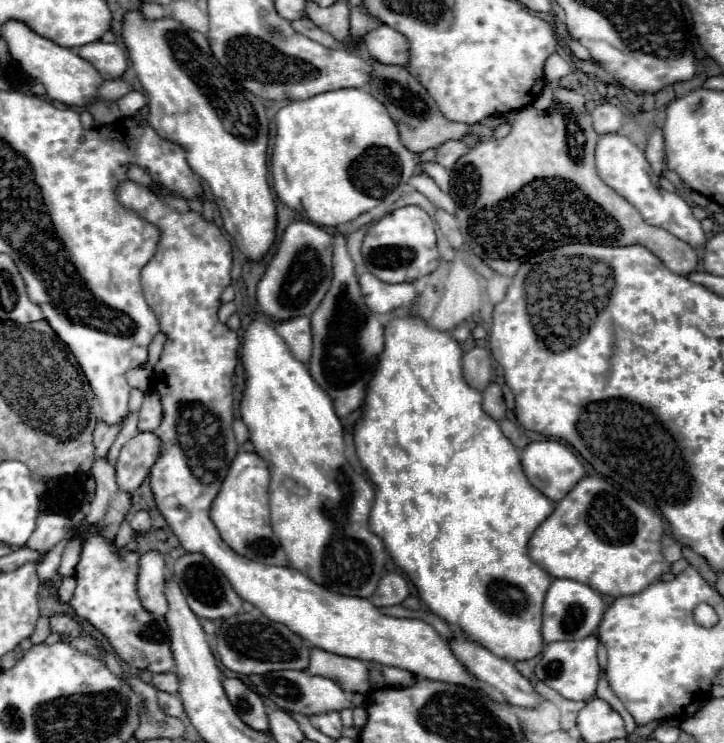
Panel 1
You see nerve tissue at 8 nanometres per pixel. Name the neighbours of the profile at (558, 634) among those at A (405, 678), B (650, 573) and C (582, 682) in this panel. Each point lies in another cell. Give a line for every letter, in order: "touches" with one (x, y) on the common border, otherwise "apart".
A: apart
B: touches (581, 582)
C: touches (571, 639)

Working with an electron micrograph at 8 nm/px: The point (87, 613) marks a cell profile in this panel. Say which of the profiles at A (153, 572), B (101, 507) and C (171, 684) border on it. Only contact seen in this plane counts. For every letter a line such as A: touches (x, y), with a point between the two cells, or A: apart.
A: touches (138, 594)
B: touches (100, 533)
C: touches (163, 672)

